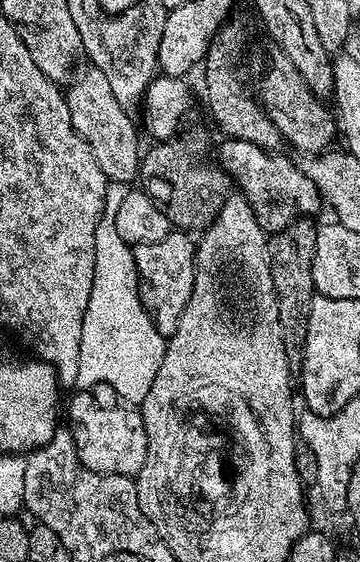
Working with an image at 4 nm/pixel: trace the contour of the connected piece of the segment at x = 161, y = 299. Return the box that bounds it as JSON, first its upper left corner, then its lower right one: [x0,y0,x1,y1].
[134,231,197,338]

